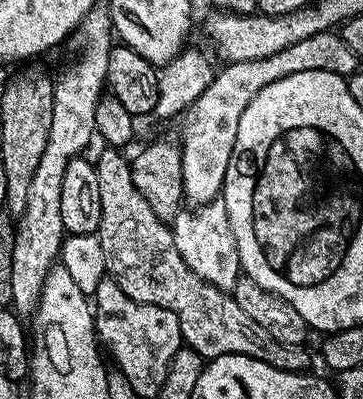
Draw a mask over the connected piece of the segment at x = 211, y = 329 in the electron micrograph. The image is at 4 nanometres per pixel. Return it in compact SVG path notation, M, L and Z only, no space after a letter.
M114 148L103 151L96 158L102 208L97 235L104 248L106 269L114 283L132 300L172 312L176 320L180 320L183 343L204 360L235 354L288 372L301 374L309 371L310 354L305 345L280 344L280 340L272 340L272 336L268 336L268 332L264 332L264 328L255 324L241 310L240 304L236 304L233 293L200 280L200 276L184 264L176 248L173 229L160 220L160 216L152 212L148 200L136 192L130 162L122 155L125 153Z

